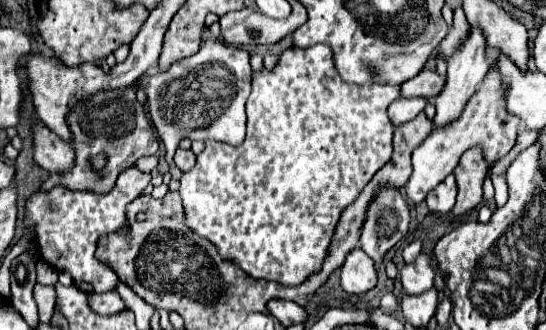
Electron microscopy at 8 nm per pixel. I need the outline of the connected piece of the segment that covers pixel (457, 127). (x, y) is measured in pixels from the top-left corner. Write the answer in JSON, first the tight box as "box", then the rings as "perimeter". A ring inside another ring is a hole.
{"box":[404,65,518,205],"perimeter":[[[490,65],[490,71],[486,73],[482,85],[476,89],[476,95],[472,95],[464,107],[464,113],[444,129],[434,129],[428,139],[412,153],[412,177],[408,179],[404,191],[408,199],[418,205],[426,199],[426,195],[442,183],[458,165],[464,151],[470,147],[480,145],[484,149],[484,157],[488,163],[496,163],[500,157],[504,157],[516,143],[518,135],[518,117],[512,117],[504,109],[504,81],[500,81],[500,73],[496,73],[496,65]]]}

